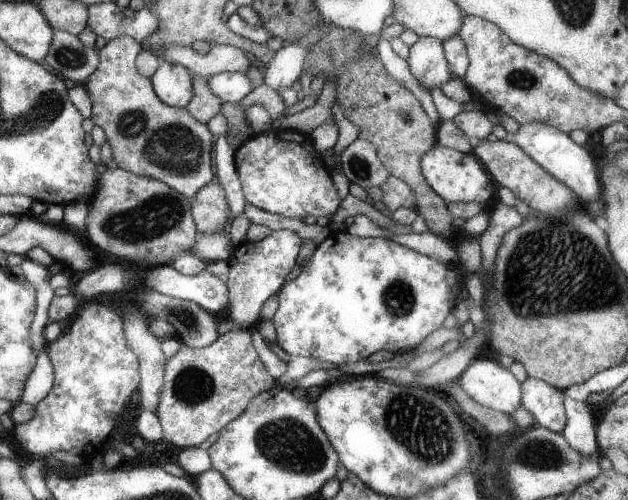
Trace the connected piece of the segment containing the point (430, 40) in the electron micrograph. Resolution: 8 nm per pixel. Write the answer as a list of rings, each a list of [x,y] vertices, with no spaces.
[[[419,36],[409,47],[407,63],[411,74],[428,91],[440,87],[450,78],[442,42],[430,36]]]

